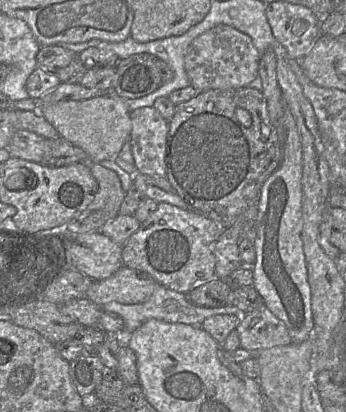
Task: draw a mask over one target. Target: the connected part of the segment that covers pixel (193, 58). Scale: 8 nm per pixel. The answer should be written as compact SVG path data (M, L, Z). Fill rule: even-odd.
M218 25L189 45L184 67L192 86L198 93L212 89L248 87L258 76L261 55L251 38L229 25Z

